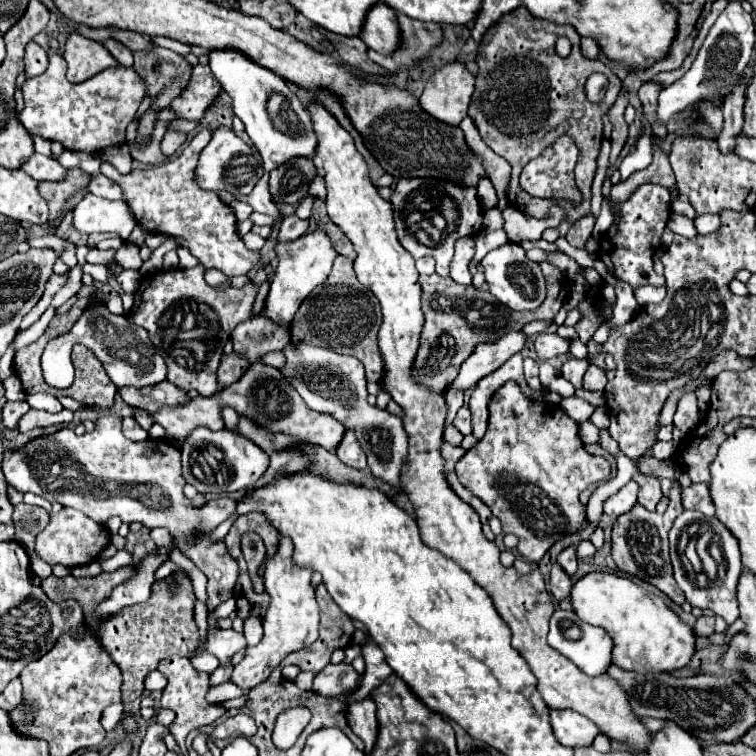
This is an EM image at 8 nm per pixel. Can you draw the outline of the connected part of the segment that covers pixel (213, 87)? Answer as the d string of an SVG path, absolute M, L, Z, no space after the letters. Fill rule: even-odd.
M199 64L191 72L191 80L187 88L171 102L169 108L177 114L177 118L197 122L203 116L203 112L213 104L219 90L221 86L213 78L213 72L209 70L209 66Z

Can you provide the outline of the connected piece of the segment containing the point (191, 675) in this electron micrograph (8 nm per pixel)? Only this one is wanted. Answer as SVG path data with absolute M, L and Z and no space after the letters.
M169 656L169 658L165 658L165 660L159 662L157 670L167 676L167 686L165 686L165 690L163 690L161 698L159 698L159 706L161 706L161 708L169 708L169 710L173 710L173 712L177 714L177 718L175 718L173 726L169 728L169 732L175 736L177 744L181 746L181 750L183 750L183 754L185 754L185 738L187 738L187 734L189 734L191 730L199 728L199 726L213 724L213 722L215 722L217 718L221 718L227 710L223 708L223 704L211 704L211 702L207 702L207 694L209 694L209 690L213 688L211 682L209 682L209 674L195 670L195 668L191 666L189 658Z

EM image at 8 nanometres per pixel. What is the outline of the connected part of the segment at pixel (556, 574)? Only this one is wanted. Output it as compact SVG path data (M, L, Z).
M557 562L551 566L551 578L549 578L549 584L551 584L551 592L553 592L553 596L555 596L557 600L567 598L571 586L573 586L571 576L569 576Z

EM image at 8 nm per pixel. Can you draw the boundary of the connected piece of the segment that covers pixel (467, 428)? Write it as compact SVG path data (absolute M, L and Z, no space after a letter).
M463 404L463 406L459 408L453 424L455 424L455 428L457 428L461 434L471 434L471 412L469 412L467 404Z

